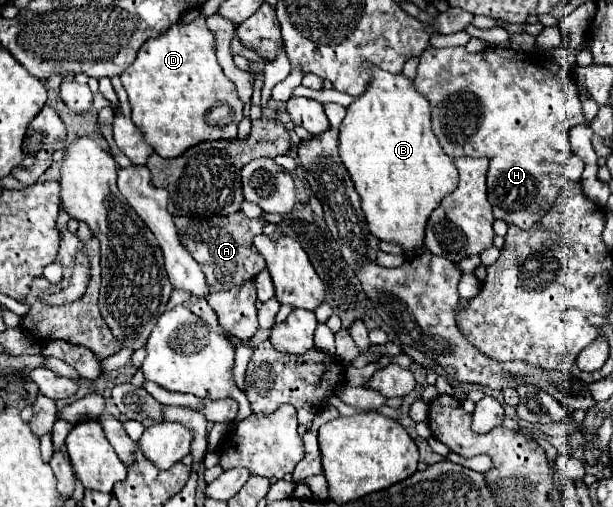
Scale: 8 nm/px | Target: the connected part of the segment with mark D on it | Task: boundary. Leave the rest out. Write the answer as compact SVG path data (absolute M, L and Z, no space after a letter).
M202 17L192 23L176 23L164 35L146 41L140 47L136 61L120 75L120 81L128 93L134 125L160 157L174 159L202 141L236 139L244 103L236 95L236 85L224 75L220 63L216 61L214 35L206 29Z

